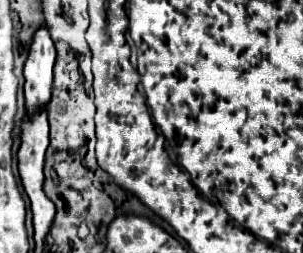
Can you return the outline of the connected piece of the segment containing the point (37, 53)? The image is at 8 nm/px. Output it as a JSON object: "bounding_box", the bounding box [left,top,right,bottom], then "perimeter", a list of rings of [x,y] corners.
{"bounding_box":[25,25,55,115],"perimeter":[[[47,25],[33,35],[29,57],[25,61],[25,99],[29,115],[37,113],[41,105],[51,99],[51,83],[53,83],[53,65],[55,65],[55,45],[49,37]]]}

